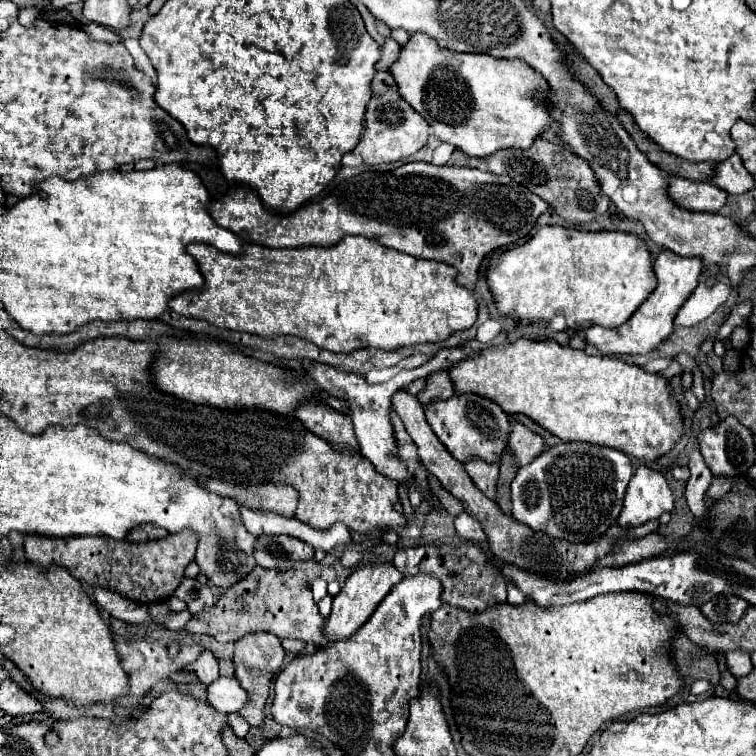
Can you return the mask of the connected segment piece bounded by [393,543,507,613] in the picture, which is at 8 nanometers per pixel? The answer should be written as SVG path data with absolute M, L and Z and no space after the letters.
M461 543L461 547L407 547L397 551L393 565L403 575L435 575L435 579L443 585L443 601L461 609L467 609L471 613L483 613L493 605L501 605L507 597L505 591L505 579L499 575L495 565L487 561L479 545L473 543Z

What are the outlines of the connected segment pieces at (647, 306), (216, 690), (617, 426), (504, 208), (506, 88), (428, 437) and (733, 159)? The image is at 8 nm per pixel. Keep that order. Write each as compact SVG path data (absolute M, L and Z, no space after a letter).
M668 249L657 255L653 265L657 277L657 289L649 295L649 299L635 311L635 315L617 329L605 327L589 327L585 331L585 339L589 345L595 345L603 355L623 355L623 353L649 353L673 331L673 321L689 299L689 295L699 285L699 277L703 271L703 261L699 257L681 257Z
M219 677L209 685L207 701L221 713L239 713L247 703L247 691L239 687L237 679Z
M519 339L513 345L489 347L451 367L457 395L477 393L503 407L507 415L523 413L565 441L587 441L621 449L637 459L657 459L667 453L681 437L681 413L669 385L659 375L647 373L637 365L615 357L587 355L585 351L561 347L555 341Z
M421 161L407 163L391 171L365 171L357 177L345 179L325 199L313 205L303 205L293 213L279 213L267 209L259 195L247 187L235 187L223 199L215 199L211 203L211 215L215 217L215 221L221 227L227 227L235 235L239 235L245 243L255 243L271 249L335 247L347 235L361 235L401 253L421 259L435 259L455 267L455 281L467 289L473 289L477 281L481 259L493 249L501 245L511 245L517 241L517 237L525 237L529 233L529 219L539 219L547 209L549 205L543 199L539 199L529 189L505 175L493 175L469 167L437 167Z
M413 33L409 43L403 45L399 59L389 69L399 85L401 97L423 115L429 123L431 133L445 143L455 145L465 151L469 157L489 157L495 151L515 147L527 149L531 143L545 133L547 129L559 125L549 111L549 101L545 99L547 81L519 59L495 59L491 55L471 55L471 53L453 53L437 45L435 39L425 33Z
M397 389L393 399L391 399L391 407L395 413L399 413L407 433L411 435L411 439L415 441L417 449L419 449L419 457L421 457L421 463L427 467L429 473L433 473L441 485L451 493L455 495L463 505L465 505L465 511L471 513L475 519L479 519L485 535L487 535L487 541L489 541L489 549L491 553L503 561L503 563L511 563L515 567L519 567L521 571L527 571L527 573L533 573L533 575L539 575L539 577L549 577L549 579L561 579L561 581L573 581L577 575L583 575L583 573L589 573L593 571L593 565L609 555L613 551L613 545L625 537L629 539L641 539L649 533L653 533L659 523L657 521L649 521L641 527L635 527L635 529L625 529L625 527L617 527L613 525L603 537L595 539L595 541L589 541L589 543L567 543L563 539L551 539L549 535L543 535L539 531L531 531L531 527L515 521L513 517L505 515L499 511L499 507L489 499L485 497L477 487L475 483L469 479L469 475L463 471L463 465L449 455L449 451L443 447L443 443L435 437L435 433L431 431L431 427L427 425L425 421L425 413L423 413L423 407L421 403L417 401L417 397L413 397L411 393L407 393L405 389Z
M733 153L731 157L713 163L713 171L715 175L709 179L711 183L715 183L715 187L721 187L723 191L727 191L729 195L737 195L737 193L745 193L751 187L755 187L755 179L751 173L747 173L747 169L741 163L741 157L737 153Z

